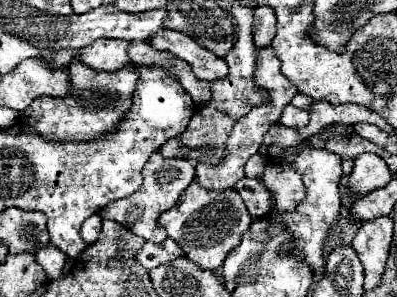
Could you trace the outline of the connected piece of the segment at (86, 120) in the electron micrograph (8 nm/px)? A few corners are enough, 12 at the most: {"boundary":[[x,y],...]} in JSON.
{"boundary":[[80,62],[70,92],[22,112],[48,140],[94,140],[132,106],[138,74]]}

